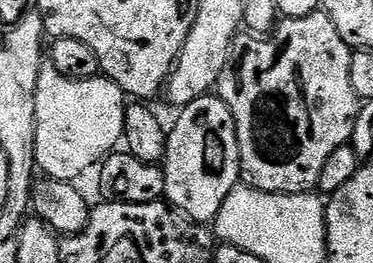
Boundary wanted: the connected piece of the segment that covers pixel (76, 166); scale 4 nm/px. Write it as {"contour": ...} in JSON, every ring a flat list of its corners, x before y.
{"contour":[[51,64,41,65,36,93,36,164,49,179,57,182,72,182,107,158,110,152,121,145,124,136,124,112,126,95,124,89,109,78,71,78,62,76]]}

